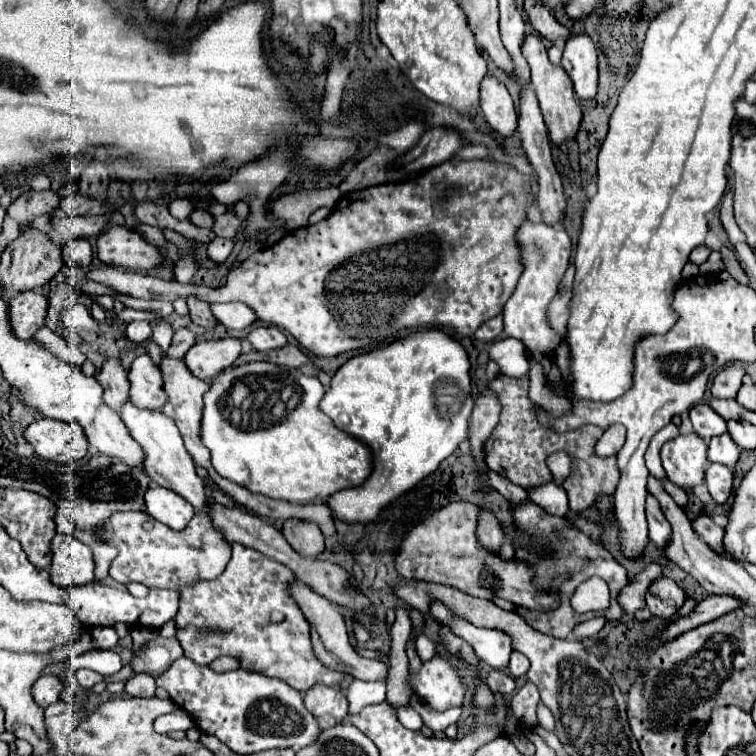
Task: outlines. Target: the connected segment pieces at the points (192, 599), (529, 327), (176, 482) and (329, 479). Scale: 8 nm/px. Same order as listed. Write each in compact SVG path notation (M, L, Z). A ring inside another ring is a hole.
M234 543L232 559L218 579L202 579L194 583L194 587L182 587L180 591L180 609L174 621L176 639L184 649L184 657L192 659L196 665L207 666L216 657L232 655L240 659L246 671L282 679L300 693L306 693L314 685L338 687L344 673L322 667L314 657L308 621L286 591L292 581L296 581L296 575L282 563ZM200 627L216 627L222 635L200 641L196 637Z
M524 221L518 231L518 241L522 245L522 263L524 273L516 285L516 291L504 305L504 333L508 337L514 337L526 345L532 359L540 361L544 365L544 379L546 385L560 397L572 397L570 395L570 351L566 347L566 339L558 335L546 321L546 309L552 297L558 291L560 279L564 277L564 271L568 267L572 243L564 229L554 229L546 223L532 223Z
M126 401L122 407L122 421L130 429L130 435L142 443L142 449L146 451L146 473L152 482L182 495L196 511L204 511L210 505L206 495L208 487L206 481L196 473L194 461L190 459L190 453L186 451L174 421L168 419L162 411L144 411L134 407L130 401Z
M266 361L222 371L204 397L204 419L200 433L212 453L214 469L248 491L288 503L312 503L316 499L328 499L346 487L362 485L372 471L372 451L362 441L340 431L320 411L318 401L322 395L324 387L316 377L308 377L298 369L278 367Z

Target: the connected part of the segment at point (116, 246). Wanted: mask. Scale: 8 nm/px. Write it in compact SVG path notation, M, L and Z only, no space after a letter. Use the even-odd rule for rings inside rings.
M112 225L98 237L96 255L106 265L132 271L150 271L162 265L160 249L150 245L136 229L122 225Z

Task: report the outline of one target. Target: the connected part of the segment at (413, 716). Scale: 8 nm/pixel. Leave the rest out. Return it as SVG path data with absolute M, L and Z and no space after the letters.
M410 704L398 709L397 717L407 729L418 730L423 726L423 721L420 715Z

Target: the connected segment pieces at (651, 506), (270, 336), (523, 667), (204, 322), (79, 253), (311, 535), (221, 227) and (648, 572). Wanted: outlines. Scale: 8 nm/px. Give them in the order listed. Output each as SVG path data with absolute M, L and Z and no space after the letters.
M648 495L646 499L646 517L648 517L648 527L650 527L650 539L658 545L658 547L666 547L668 541L672 539L672 531L670 531L670 523L666 521L664 513L660 511L658 501Z
M256 327L250 331L248 341L258 351L272 351L272 349L284 347L288 343L286 335L278 327Z
M512 651L512 659L510 659L510 667L508 667L508 669L510 669L510 675L512 675L512 677L526 675L528 667L530 667L530 663L528 663L526 655L522 655L522 653L518 653L518 651Z
M190 297L188 299L188 307L190 307L190 319L192 319L194 325L204 327L204 329L214 329L218 325L214 315L210 313L210 305L208 303Z
M74 239L62 247L62 257L72 271L86 269L92 261L92 247L86 239Z
M286 521L282 535L294 547L294 551L302 553L304 557L318 557L324 551L324 537L314 523Z
M228 211L226 215L222 217L216 217L214 219L214 233L218 237L226 237L226 239L234 239L236 237L236 231L240 227L240 221L234 217L232 211Z
M652 563L652 565L648 565L648 567L644 569L644 573L636 575L636 579L634 579L628 587L622 589L618 601L620 601L620 605L624 607L624 611L626 611L628 615L634 615L638 609L642 609L642 601L644 601L646 587L648 587L654 579L658 579L660 575L662 575L662 567L656 565L656 563Z

